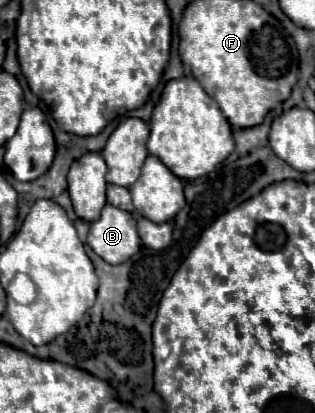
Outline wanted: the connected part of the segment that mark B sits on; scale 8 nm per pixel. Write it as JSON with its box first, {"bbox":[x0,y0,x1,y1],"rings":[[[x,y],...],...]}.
{"bbox":[88,205,140,265],"rings":[[[106,205],[96,223],[90,225],[88,245],[110,265],[120,265],[140,251],[140,237],[132,213]]]}

